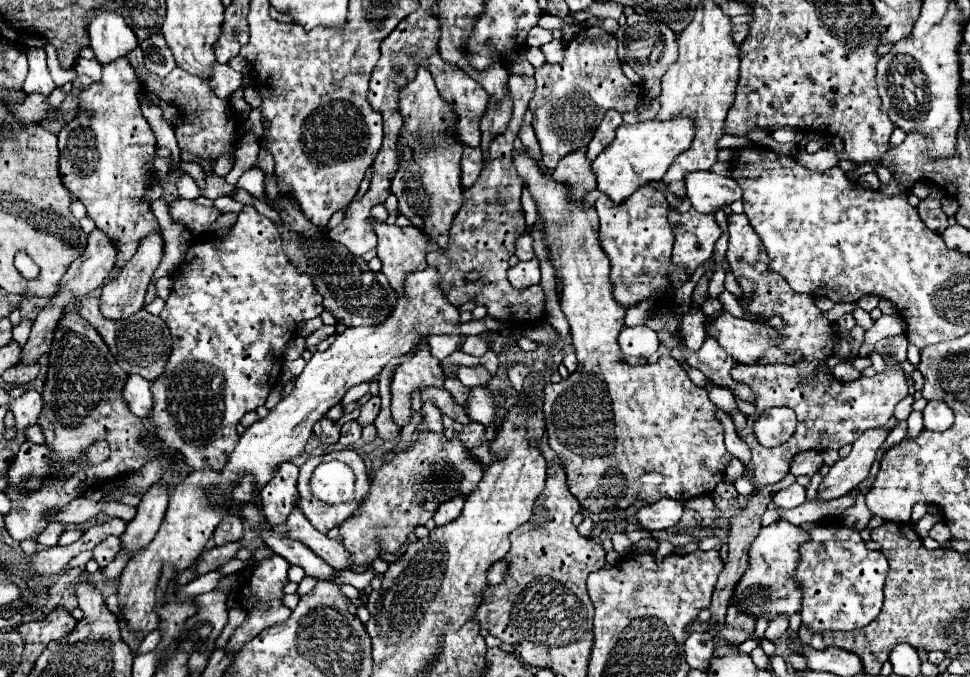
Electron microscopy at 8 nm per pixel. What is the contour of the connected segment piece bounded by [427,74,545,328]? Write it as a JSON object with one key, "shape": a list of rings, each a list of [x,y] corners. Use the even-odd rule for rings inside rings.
{"shape":[[[511,76],[507,82],[509,98],[513,102],[513,114],[509,126],[503,134],[497,134],[489,146],[489,158],[477,178],[477,182],[463,190],[463,206],[455,214],[451,230],[449,230],[449,246],[429,252],[427,264],[439,268],[443,272],[443,292],[453,306],[461,306],[469,300],[487,308],[487,316],[517,328],[531,328],[541,324],[545,314],[543,306],[543,288],[533,284],[529,288],[515,288],[507,280],[509,258],[513,256],[515,236],[525,230],[525,214],[521,208],[521,190],[519,176],[515,176],[515,168],[511,168],[511,152],[513,140],[519,134],[519,126],[523,122],[523,114],[531,100],[531,92],[535,90],[535,80],[527,76]],[[467,274],[479,274],[477,280],[467,280]]]}

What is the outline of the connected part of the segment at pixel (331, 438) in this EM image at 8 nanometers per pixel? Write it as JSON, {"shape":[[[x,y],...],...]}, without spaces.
{"shape":[[[321,418],[315,426],[313,426],[313,434],[323,442],[323,444],[337,444],[339,442],[339,428],[327,420],[327,418]]]}

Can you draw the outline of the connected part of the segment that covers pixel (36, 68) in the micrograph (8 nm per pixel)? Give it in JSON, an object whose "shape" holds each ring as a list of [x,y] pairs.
{"shape":[[[27,48],[27,58],[29,58],[29,74],[23,84],[23,92],[49,96],[57,86],[49,74],[45,52],[41,48]]]}

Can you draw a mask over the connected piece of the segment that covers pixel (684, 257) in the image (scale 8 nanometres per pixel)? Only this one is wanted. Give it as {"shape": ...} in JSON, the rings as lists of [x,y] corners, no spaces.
{"shape":[[[671,208],[669,220],[677,228],[672,260],[675,264],[683,264],[687,274],[693,274],[699,264],[711,258],[713,246],[721,236],[721,228],[713,214],[701,214],[693,208],[689,212],[677,212]]]}

